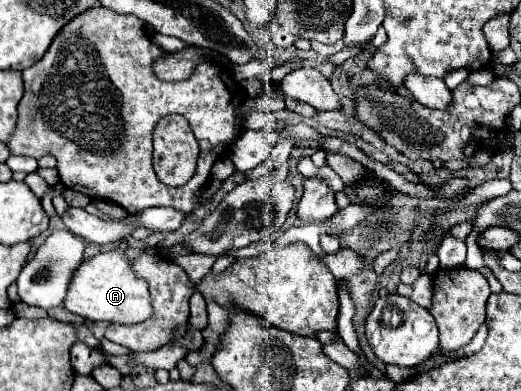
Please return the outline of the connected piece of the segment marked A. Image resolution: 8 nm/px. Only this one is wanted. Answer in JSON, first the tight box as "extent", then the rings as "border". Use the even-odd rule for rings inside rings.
{"extent":[63,248,153,326],"border":[[[123,248],[101,252],[101,254],[93,256],[91,260],[85,260],[75,270],[75,276],[71,280],[69,294],[67,294],[63,306],[73,314],[83,316],[85,320],[103,320],[103,322],[109,322],[109,324],[125,324],[125,326],[145,322],[145,320],[149,320],[153,316],[153,306],[151,306],[151,298],[149,298],[149,282],[145,284],[143,278],[137,278],[137,274],[133,274],[131,260],[127,258]]]}

